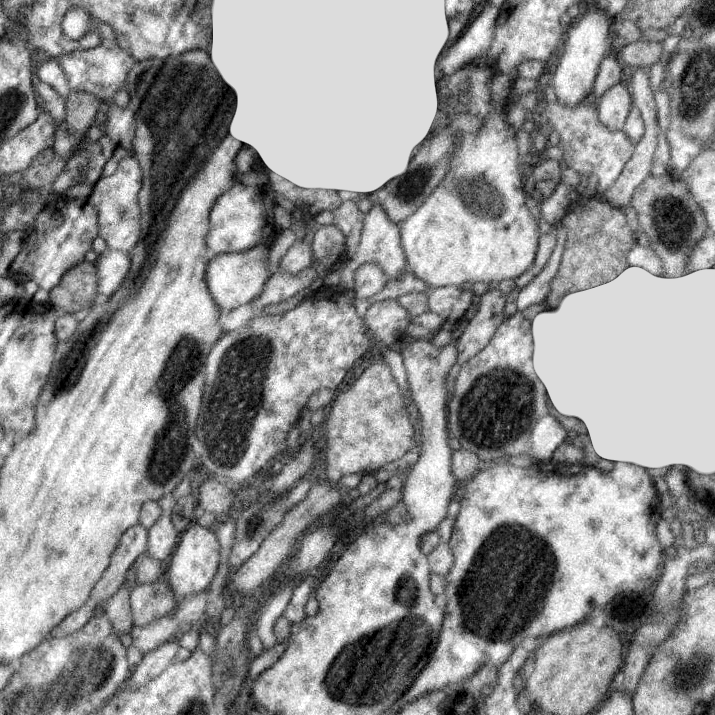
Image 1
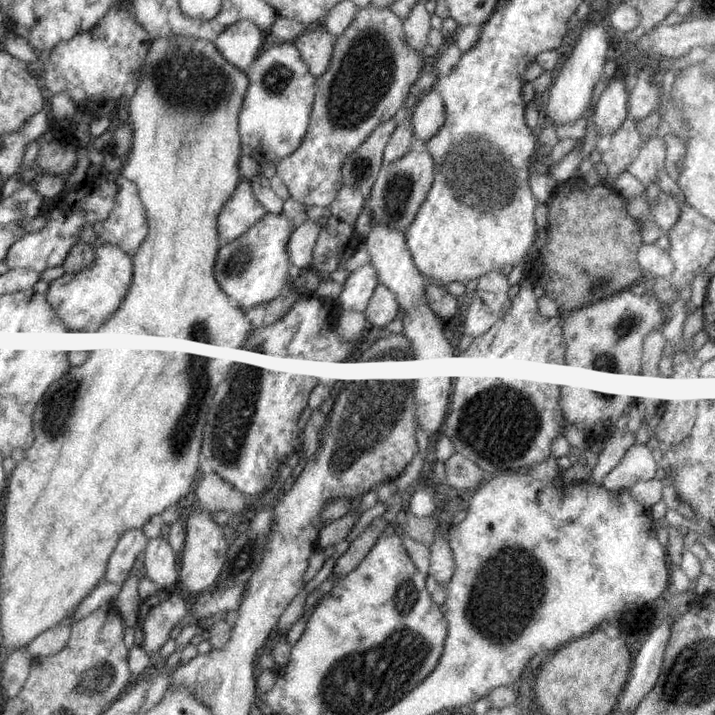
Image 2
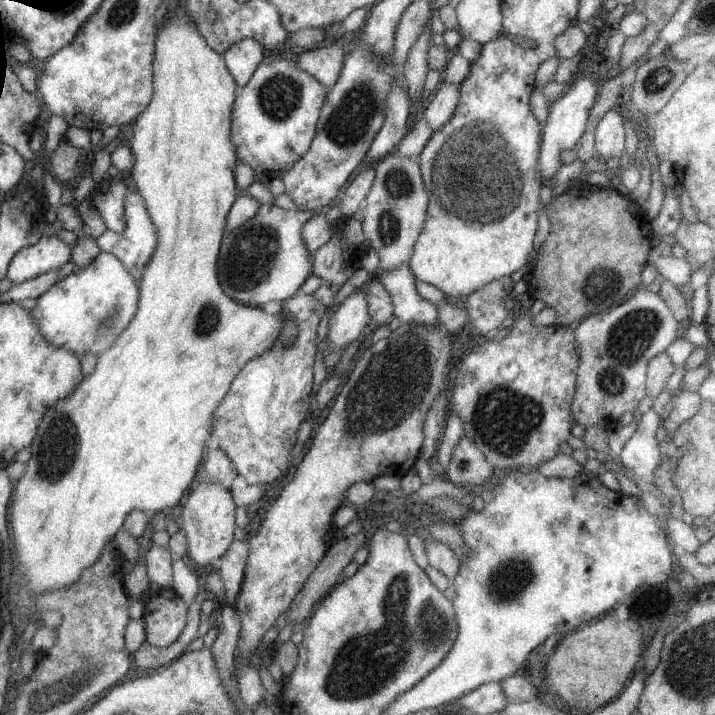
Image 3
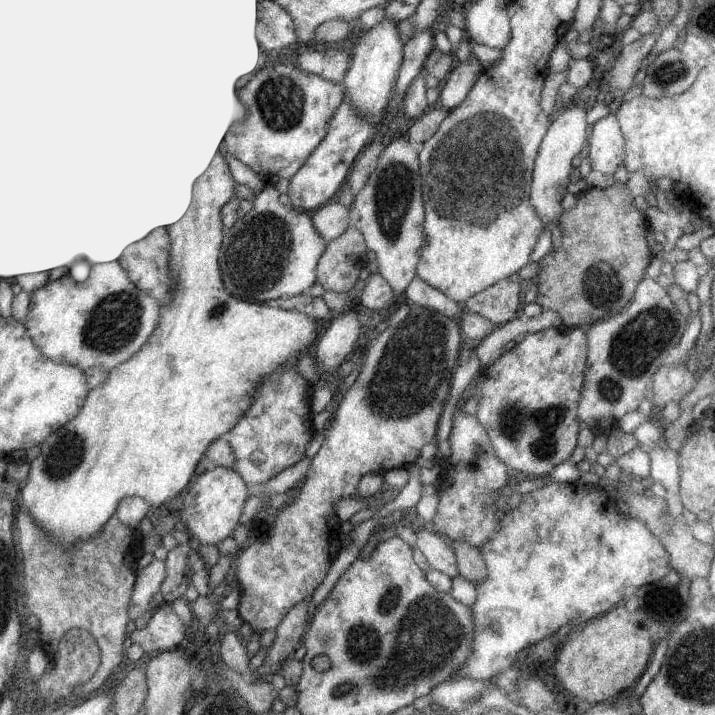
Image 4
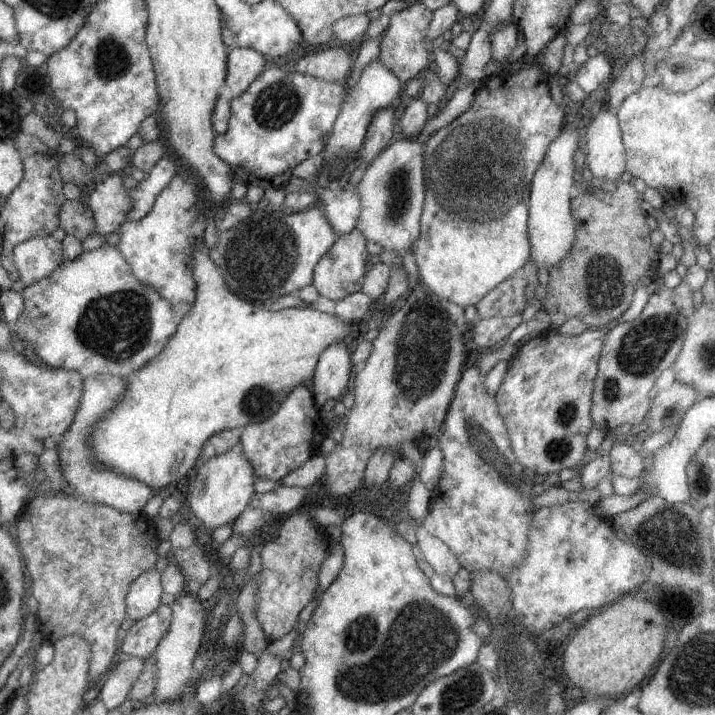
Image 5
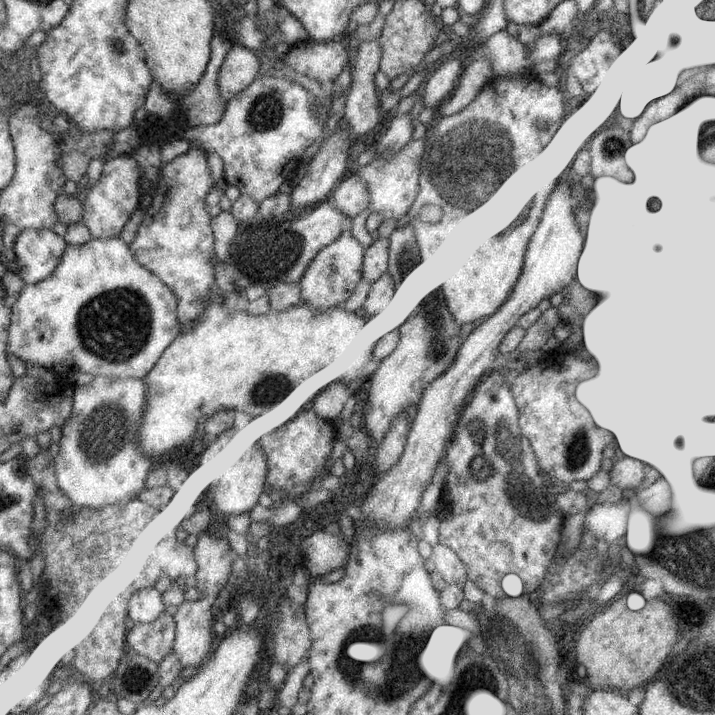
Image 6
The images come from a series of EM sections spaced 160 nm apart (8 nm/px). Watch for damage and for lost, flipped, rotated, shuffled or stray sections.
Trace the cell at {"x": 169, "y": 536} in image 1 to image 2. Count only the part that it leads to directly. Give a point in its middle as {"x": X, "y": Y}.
{"x": 160, "y": 565}

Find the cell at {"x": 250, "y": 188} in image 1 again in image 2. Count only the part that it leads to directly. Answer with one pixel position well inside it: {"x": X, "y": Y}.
{"x": 241, "y": 210}

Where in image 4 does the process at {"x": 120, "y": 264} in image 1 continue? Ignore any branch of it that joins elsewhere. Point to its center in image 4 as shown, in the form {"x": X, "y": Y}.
{"x": 94, "y": 317}

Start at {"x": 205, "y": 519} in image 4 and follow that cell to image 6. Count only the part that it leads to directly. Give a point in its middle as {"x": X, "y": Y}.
{"x": 235, "y": 480}

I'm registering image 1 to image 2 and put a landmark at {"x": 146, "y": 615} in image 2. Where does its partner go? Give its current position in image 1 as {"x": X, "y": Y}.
{"x": 147, "y": 607}

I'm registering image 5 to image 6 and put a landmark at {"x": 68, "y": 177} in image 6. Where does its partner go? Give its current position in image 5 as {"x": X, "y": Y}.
{"x": 76, "y": 185}

